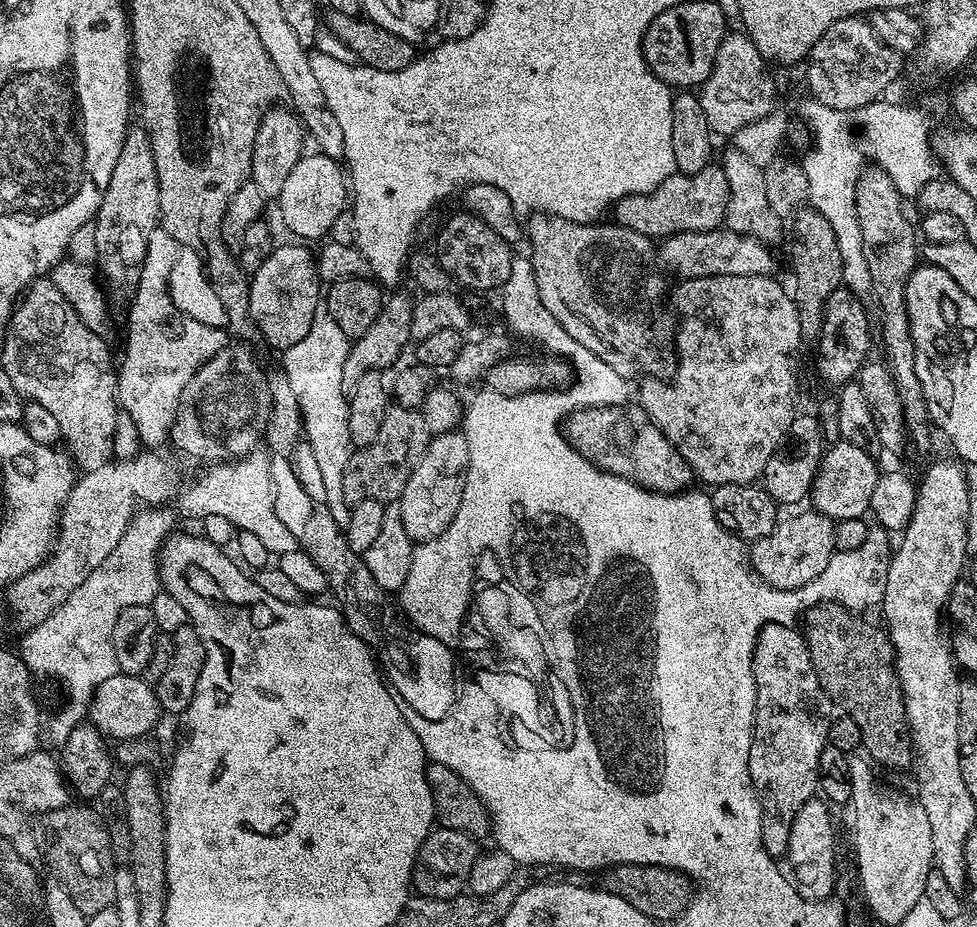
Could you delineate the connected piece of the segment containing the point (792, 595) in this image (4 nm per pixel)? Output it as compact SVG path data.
M884 530L869 531L866 542L858 546L858 550L845 552L833 551L830 562L814 582L806 582L806 586L794 590L782 590L770 586L770 616L774 617L774 624L795 625L801 619L802 613L814 604L835 602L857 614L863 613L863 608L872 608L881 603L886 590L886 574L890 559L888 548L889 533Z

